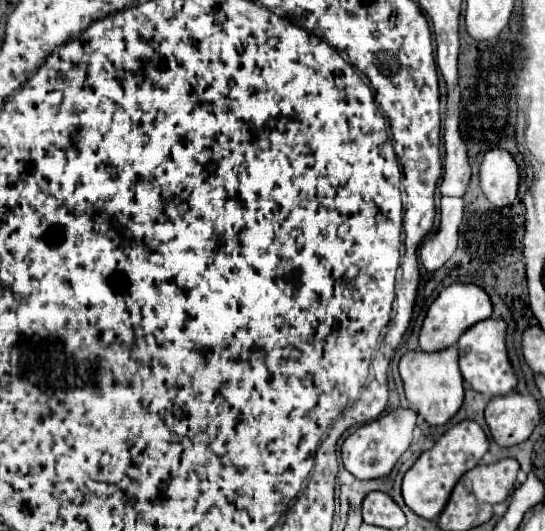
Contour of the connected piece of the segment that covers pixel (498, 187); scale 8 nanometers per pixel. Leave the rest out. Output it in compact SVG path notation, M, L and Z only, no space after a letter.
M490 149L480 163L480 187L496 207L512 205L518 195L520 169L506 149Z

